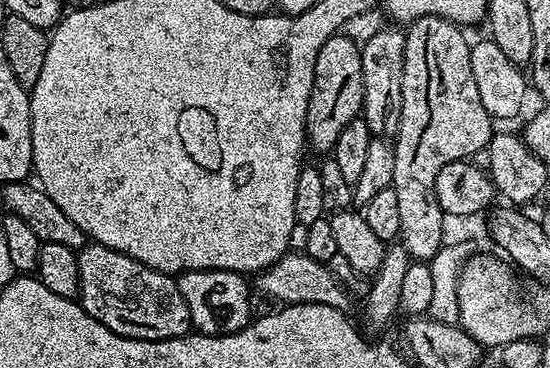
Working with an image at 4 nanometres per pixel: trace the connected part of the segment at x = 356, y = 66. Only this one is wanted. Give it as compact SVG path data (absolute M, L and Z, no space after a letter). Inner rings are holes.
M346 33L333 35L331 39L326 39L316 57L314 66L314 76L312 77L312 93L308 97L308 109L306 110L306 143L314 151L333 152L336 145L336 137L345 126L352 120L359 118L362 113L362 98L364 97L364 77L360 73L360 47L353 43Z

